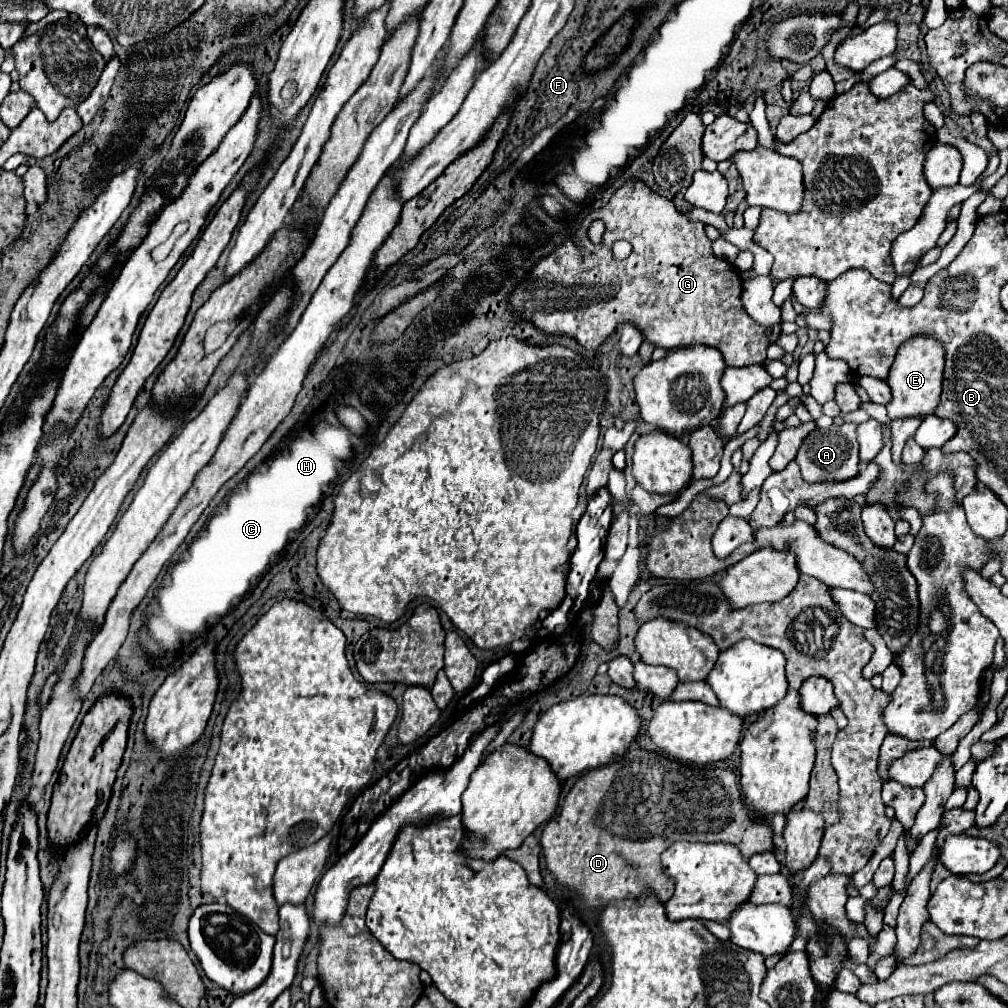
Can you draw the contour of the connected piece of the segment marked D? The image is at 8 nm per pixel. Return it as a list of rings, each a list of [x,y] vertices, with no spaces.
[[[631,748],[621,760],[583,774],[565,796],[557,818],[543,828],[541,840],[549,872],[561,886],[577,892],[587,906],[601,906],[609,900],[625,898],[639,900],[645,898],[647,888],[653,890],[661,902],[667,902],[675,882],[663,872],[661,854],[677,840],[731,842],[741,850],[745,860],[753,854],[775,852],[773,828],[765,820],[755,820],[745,806],[731,768],[683,764],[643,748]]]

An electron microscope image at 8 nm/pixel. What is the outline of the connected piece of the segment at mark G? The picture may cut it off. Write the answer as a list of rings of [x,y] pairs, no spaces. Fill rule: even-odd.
[[[625,182],[621,190],[617,190],[607,206],[593,210],[585,216],[581,230],[575,240],[567,240],[561,244],[551,256],[543,258],[529,278],[521,282],[511,294],[513,310],[525,318],[531,318],[539,328],[551,334],[569,334],[583,348],[595,350],[599,348],[609,334],[621,322],[633,322],[655,346],[673,350],[691,344],[715,346],[721,350],[727,366],[751,366],[763,364],[767,358],[767,346],[771,344],[765,336],[765,328],[751,320],[741,302],[743,284],[739,280],[737,270],[717,258],[711,250],[711,242],[705,236],[705,224],[689,220],[681,212],[675,210],[673,202],[651,192],[643,182]],[[593,220],[605,222],[603,244],[595,246],[587,238],[587,228]],[[615,240],[627,240],[633,246],[633,252],[625,260],[617,260],[611,254],[611,244]]]

